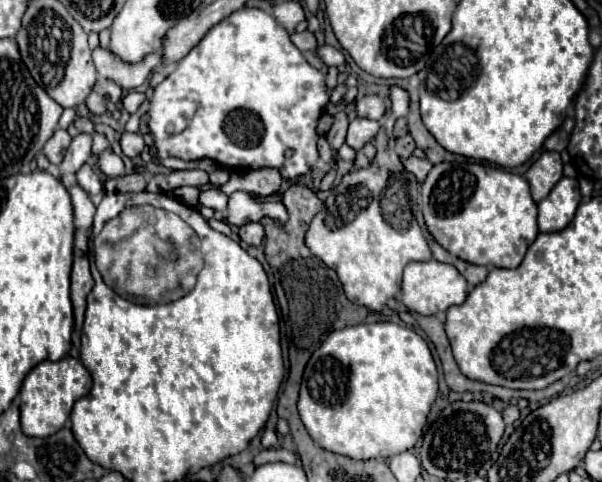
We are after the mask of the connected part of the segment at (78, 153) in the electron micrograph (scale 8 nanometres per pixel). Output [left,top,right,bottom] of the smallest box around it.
[58,133,92,173]

